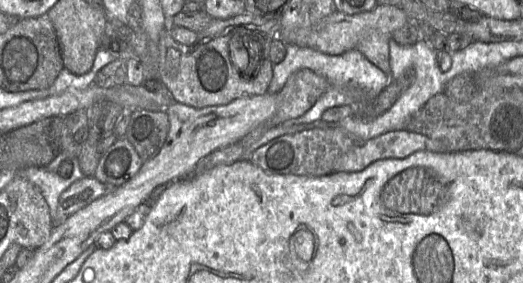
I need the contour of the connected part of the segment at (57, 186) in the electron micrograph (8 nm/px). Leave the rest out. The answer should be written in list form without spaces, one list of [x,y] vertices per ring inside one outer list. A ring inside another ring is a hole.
[[[72,157],[73,172],[70,177],[63,178],[45,167],[30,166],[26,168],[26,177],[41,190],[50,209],[51,219],[58,207],[60,195],[75,181],[84,177],[78,157]]]

